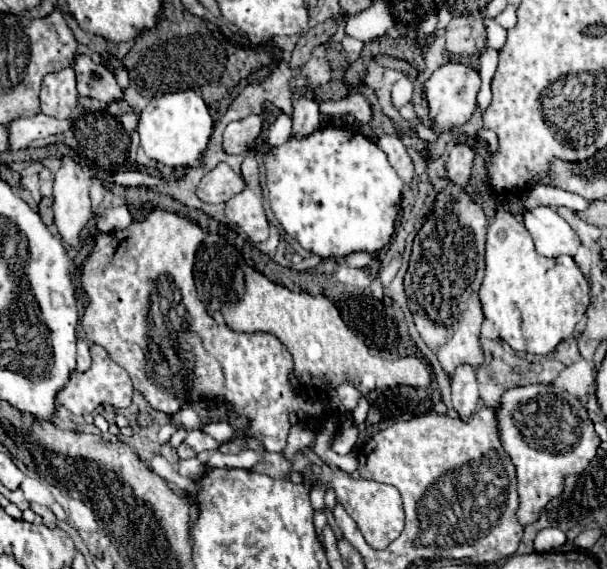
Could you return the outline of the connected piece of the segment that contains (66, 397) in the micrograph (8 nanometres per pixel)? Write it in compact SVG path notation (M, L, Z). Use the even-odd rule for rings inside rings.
M91 345L91 367L87 371L73 371L69 375L67 385L57 393L57 403L61 403L65 409L69 409L73 415L89 415L93 413L101 403L109 403L115 409L123 409L131 405L131 395L133 395L133 387L131 387L131 379L125 373L125 369L121 369L115 361L109 359L107 351L101 345Z

